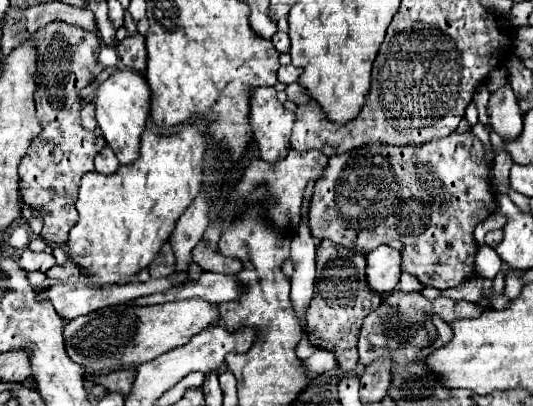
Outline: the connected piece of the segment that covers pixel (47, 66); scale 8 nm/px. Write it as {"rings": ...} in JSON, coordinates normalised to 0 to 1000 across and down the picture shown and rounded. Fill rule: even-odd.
{"rings":[[[96,54],[62,84],[62,103],[69,108],[66,261],[77,330],[36,409],[36,473],[43,498],[81,537],[77,586],[92,601],[122,601],[129,567],[148,542],[141,498],[152,433],[178,419],[174,389],[197,365],[193,335],[152,315],[152,227],[197,172],[182,153],[189,99],[178,79],[159,79],[126,54]]]}

